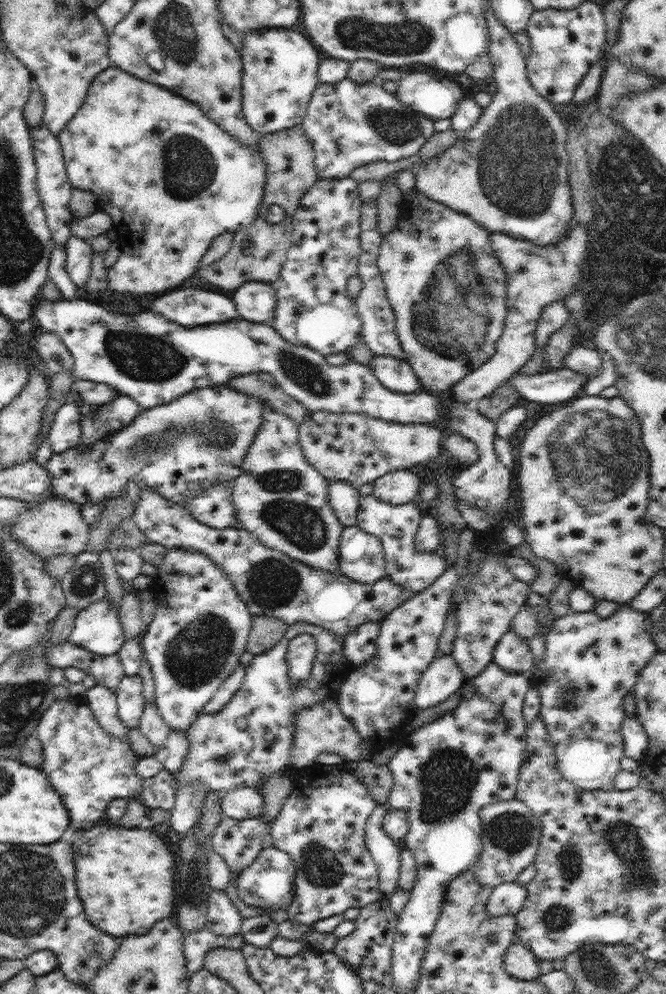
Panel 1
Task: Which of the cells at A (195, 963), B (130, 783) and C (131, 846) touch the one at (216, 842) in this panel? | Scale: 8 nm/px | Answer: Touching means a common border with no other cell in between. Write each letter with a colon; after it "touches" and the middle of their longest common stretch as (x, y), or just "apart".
A: apart
B: apart
C: apart

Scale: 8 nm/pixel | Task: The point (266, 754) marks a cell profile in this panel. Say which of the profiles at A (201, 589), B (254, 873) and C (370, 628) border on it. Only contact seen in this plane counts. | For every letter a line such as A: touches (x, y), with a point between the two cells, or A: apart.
A: touches (193, 722)
B: apart
C: touches (344, 654)

